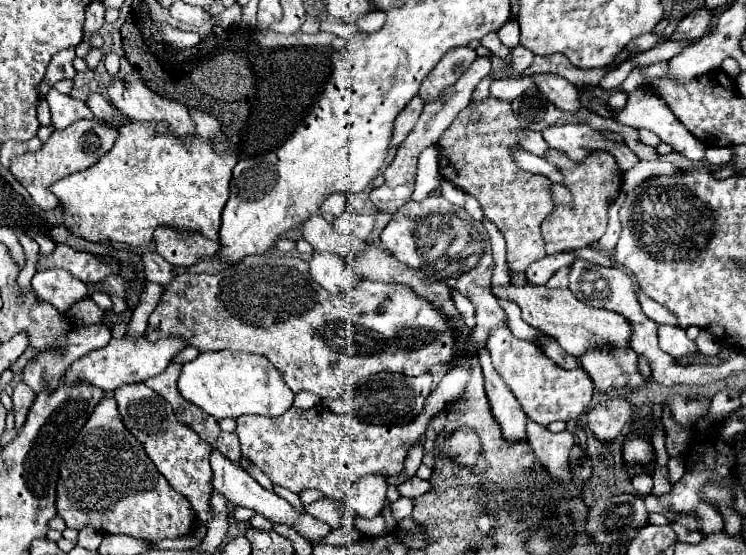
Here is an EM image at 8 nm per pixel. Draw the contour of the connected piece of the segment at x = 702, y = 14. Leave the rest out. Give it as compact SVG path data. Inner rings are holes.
M697 8L695 12L689 12L675 28L675 32L669 36L669 40L689 40L695 42L701 36L705 36L709 22L713 18L713 12L707 12L703 8Z

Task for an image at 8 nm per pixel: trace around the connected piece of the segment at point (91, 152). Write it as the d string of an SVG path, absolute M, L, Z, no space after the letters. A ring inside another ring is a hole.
M77 120L65 130L53 132L39 152L13 156L9 170L15 176L15 180L19 180L19 184L27 188L27 192L33 196L33 200L39 204L41 210L59 208L59 200L49 192L49 186L69 174L75 174L95 164L103 154L107 154L113 148L115 138L117 138L115 128L107 124L97 124L91 120Z

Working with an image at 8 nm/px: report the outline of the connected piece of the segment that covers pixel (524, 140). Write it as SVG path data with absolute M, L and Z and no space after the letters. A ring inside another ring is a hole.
M521 130L519 132L519 138L521 138L521 144L527 152L531 154L537 154L537 156L545 156L545 152L549 150L549 146L545 144L541 132L531 132L531 130Z

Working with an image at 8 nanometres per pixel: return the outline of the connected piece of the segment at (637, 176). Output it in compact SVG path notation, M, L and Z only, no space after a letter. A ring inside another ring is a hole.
M641 160L639 164L635 164L631 170L627 170L623 174L623 192L629 192L635 188L635 184L641 184L643 180L651 178L653 174L671 174L673 170L677 170L671 162L659 162L659 160L653 160L653 162L645 162Z

